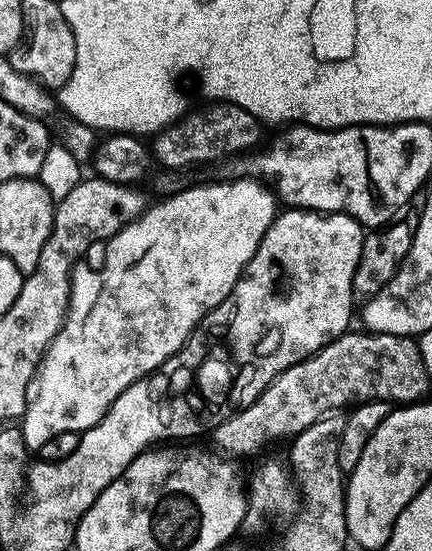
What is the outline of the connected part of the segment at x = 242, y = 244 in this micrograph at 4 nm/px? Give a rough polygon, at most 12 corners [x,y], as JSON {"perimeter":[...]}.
{"perimeter":[[169,193],[72,270],[18,429],[102,420],[232,295],[278,213]]}

